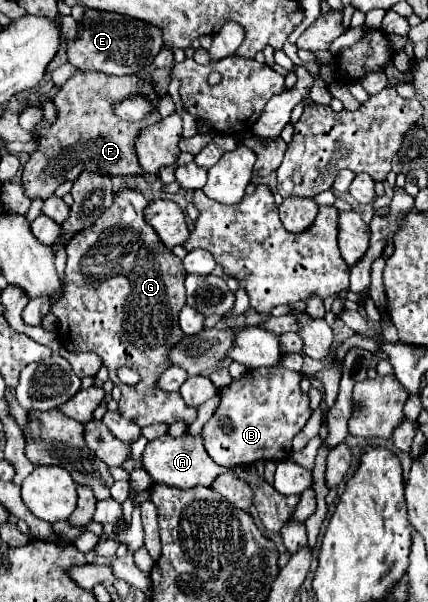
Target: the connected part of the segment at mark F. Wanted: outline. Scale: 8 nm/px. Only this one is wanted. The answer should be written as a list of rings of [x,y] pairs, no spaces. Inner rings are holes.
[[[78,70],[54,96],[54,104],[58,108],[58,120],[50,128],[44,128],[36,134],[40,148],[30,154],[30,160],[22,172],[22,186],[30,198],[48,198],[60,184],[76,182],[76,178],[86,170],[112,178],[142,176],[148,184],[154,184],[160,178],[160,172],[144,172],[140,168],[134,150],[136,134],[162,118],[158,114],[158,94],[148,82],[144,82],[144,78]],[[132,94],[142,94],[148,98],[148,102],[152,102],[152,112],[138,122],[122,120],[114,112],[116,102]]]

